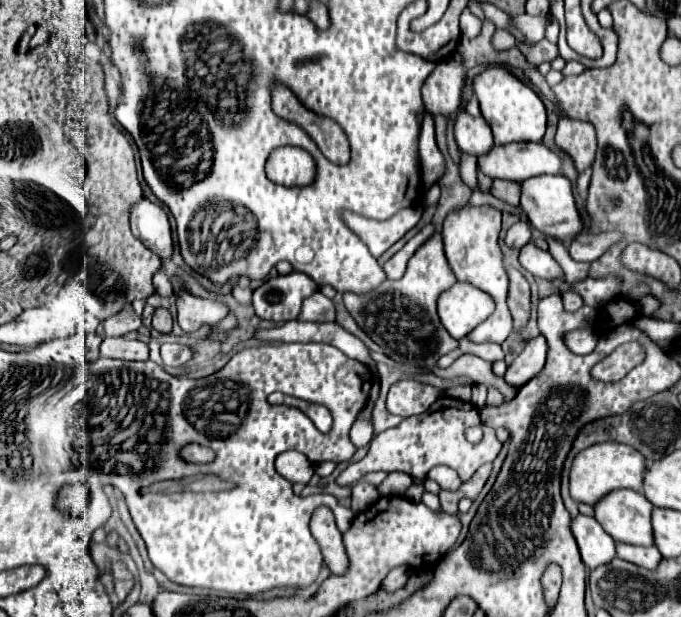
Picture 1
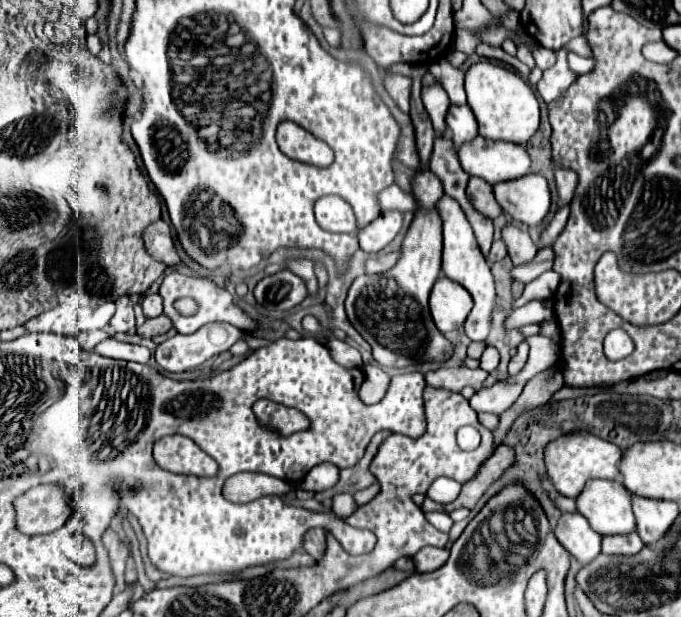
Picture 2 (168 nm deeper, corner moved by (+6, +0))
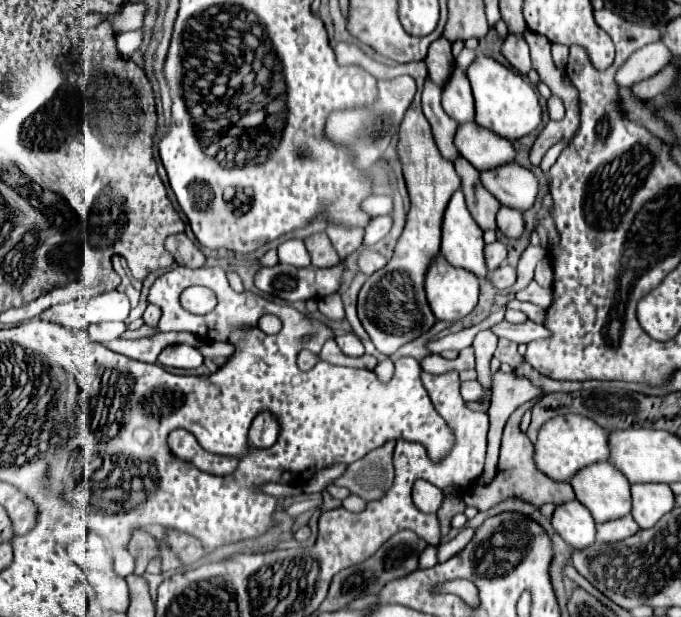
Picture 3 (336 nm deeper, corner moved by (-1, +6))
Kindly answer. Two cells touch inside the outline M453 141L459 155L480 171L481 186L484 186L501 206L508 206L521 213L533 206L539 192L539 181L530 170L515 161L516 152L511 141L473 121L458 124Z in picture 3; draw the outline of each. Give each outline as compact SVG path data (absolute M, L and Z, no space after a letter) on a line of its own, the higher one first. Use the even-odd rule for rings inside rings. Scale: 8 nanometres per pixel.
M473 121L458 124L453 141L459 155L479 171L515 161L516 152L511 141Z
M516 161L480 171L481 186L500 202L513 210L529 210L539 192L537 177Z

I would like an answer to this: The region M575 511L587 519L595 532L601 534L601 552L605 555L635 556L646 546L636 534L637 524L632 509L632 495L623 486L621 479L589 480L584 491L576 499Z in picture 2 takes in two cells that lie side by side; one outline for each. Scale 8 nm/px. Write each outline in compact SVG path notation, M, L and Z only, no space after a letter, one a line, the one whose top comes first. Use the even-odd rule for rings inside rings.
M593 479L586 483L584 491L576 499L575 511L583 515L591 528L604 536L626 535L637 531L635 515L632 509L632 495L623 486L621 479Z
M636 532L602 537L601 552L605 555L635 556L646 546Z

